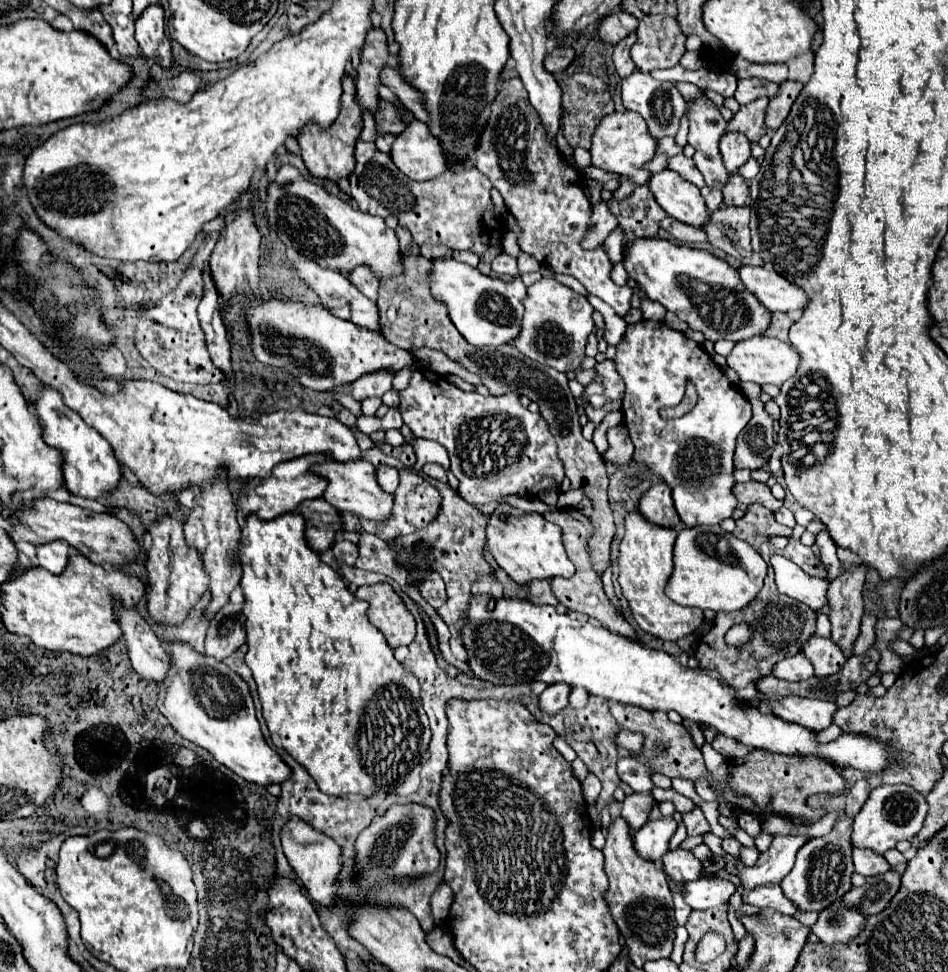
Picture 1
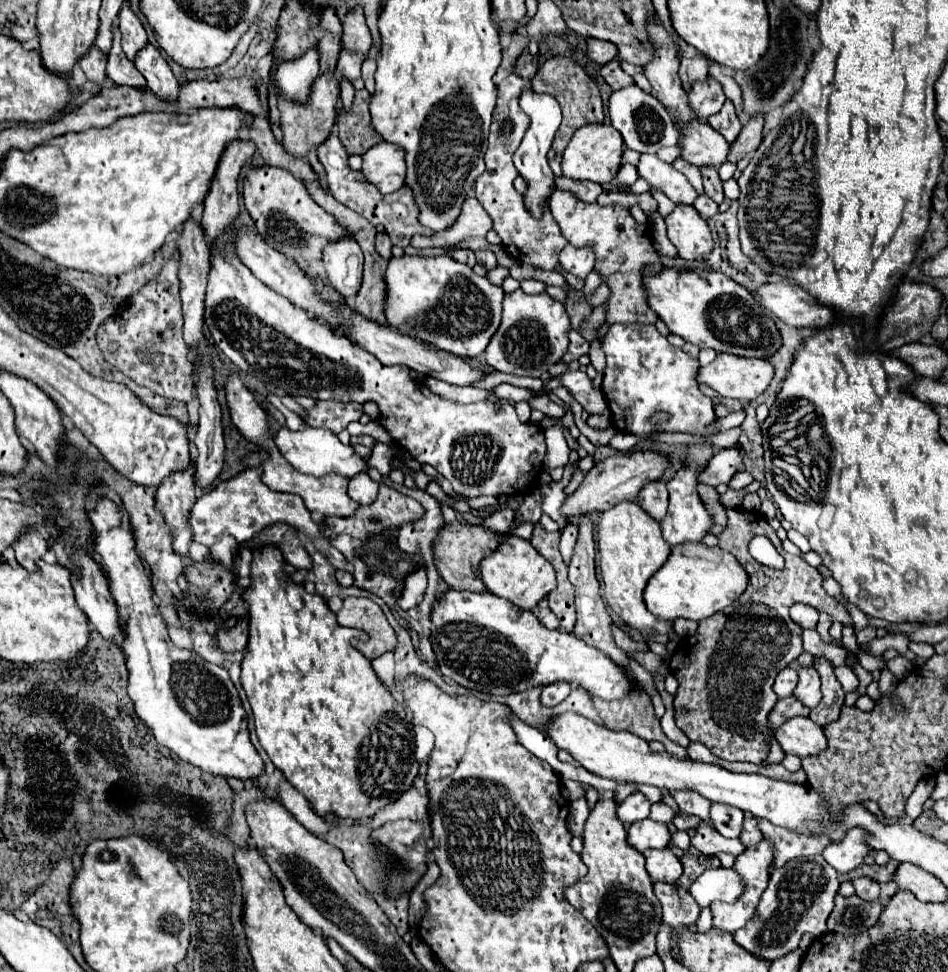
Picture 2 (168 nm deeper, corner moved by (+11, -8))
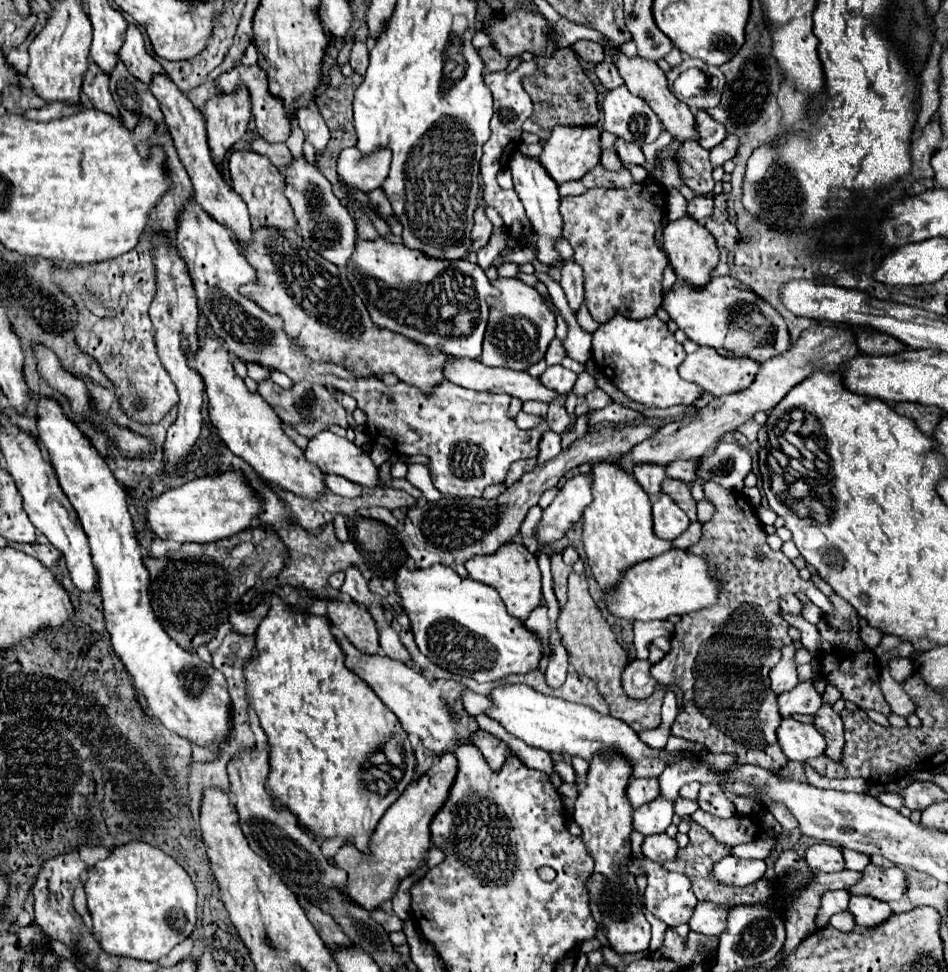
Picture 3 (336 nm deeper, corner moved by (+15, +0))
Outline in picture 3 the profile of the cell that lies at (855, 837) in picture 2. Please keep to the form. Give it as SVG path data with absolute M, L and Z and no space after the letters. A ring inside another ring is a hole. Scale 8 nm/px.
M816 843L806 849L804 857L808 859L808 865L812 869L820 869L824 873L834 873L844 869L844 855L840 847L828 845L828 843Z

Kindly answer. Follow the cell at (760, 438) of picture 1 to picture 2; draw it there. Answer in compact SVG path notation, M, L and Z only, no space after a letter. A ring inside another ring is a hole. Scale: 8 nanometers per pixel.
M736 447L722 449L704 465L704 469L698 475L698 481L704 485L712 485L712 487L720 483L728 483L740 467L742 467L740 451Z

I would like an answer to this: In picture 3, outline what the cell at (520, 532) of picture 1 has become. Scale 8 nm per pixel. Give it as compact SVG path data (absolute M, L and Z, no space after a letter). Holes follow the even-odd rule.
M508 541L492 555L480 555L480 557L468 559L466 569L474 581L494 587L500 593L508 613L522 621L528 619L532 609L542 603L542 575L538 569L538 561L536 561L536 555L532 555L524 547L524 543Z

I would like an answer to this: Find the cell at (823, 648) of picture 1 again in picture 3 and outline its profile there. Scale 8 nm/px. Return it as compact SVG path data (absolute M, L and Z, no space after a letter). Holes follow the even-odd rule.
M802 681L794 689L782 693L778 697L778 709L782 717L790 717L794 713L814 715L822 703L822 695L814 689L812 681Z

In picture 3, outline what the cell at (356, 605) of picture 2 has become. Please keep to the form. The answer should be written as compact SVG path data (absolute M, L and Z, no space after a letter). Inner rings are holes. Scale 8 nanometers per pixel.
M328 601L328 619L348 637L350 643L354 643L362 653L378 653L378 629L364 605L356 601Z

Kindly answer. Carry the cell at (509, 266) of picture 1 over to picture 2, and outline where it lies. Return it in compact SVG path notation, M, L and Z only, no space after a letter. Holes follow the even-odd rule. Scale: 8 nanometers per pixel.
M478 249L476 251L476 261L480 263L480 265L484 265L486 269L494 269L498 263L496 263L496 255L492 253L492 251L488 251L488 249Z

